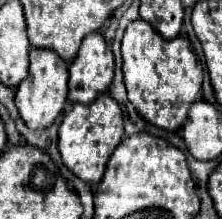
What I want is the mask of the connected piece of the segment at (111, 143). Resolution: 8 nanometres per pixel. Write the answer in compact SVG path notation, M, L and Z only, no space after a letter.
M108 93L100 95L94 103L88 105L72 103L72 109L68 111L68 115L64 115L58 133L58 149L62 155L62 163L84 183L98 185L110 155L122 141L122 135L124 135L124 115L118 103Z

